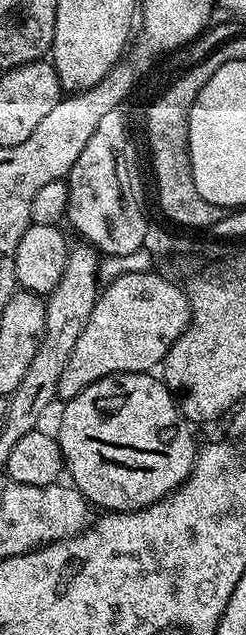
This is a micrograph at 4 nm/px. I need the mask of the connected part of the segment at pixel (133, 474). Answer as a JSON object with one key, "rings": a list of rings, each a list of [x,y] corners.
{"rings":[[[151,372],[110,374],[89,384],[85,392],[66,399],[64,406],[67,407],[59,418],[57,429],[63,465],[70,485],[80,490],[92,507],[99,509],[100,506],[103,512],[144,510],[149,504],[172,494],[191,475],[197,453],[192,427],[162,377]]]}

